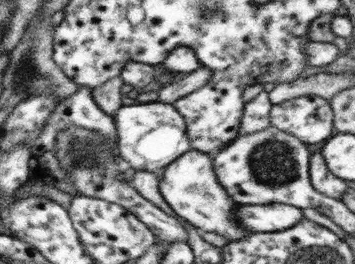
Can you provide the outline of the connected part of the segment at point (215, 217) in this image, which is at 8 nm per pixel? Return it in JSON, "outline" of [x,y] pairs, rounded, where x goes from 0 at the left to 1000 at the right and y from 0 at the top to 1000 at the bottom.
{"outline":[[[541,561],[451,648],[448,720],[473,780],[501,822],[530,837],[563,875],[603,879],[634,894],[642,917],[682,905],[704,883],[676,856],[676,841],[665,841],[662,795],[673,777],[631,720],[631,705],[620,705],[620,689],[608,682],[597,587]]]}

